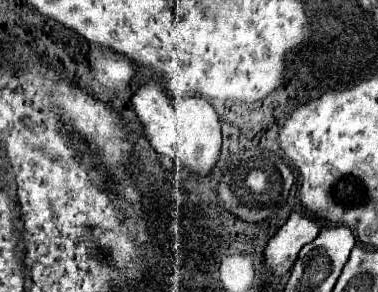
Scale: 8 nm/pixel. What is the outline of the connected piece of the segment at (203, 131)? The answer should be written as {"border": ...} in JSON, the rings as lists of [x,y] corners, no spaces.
{"border":[[[151,78],[139,86],[131,98],[131,104],[141,122],[145,138],[151,142],[157,154],[167,156],[176,166],[189,166],[197,174],[209,174],[221,150],[221,126],[217,112],[207,100],[173,100],[161,82]]]}

